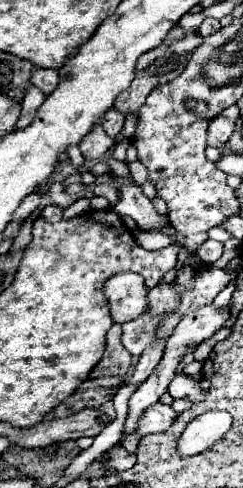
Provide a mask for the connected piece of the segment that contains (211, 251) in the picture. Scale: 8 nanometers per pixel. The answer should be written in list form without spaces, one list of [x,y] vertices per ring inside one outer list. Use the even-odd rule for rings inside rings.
[[[206,241],[200,249],[198,249],[198,257],[206,263],[206,265],[212,265],[212,263],[216,263],[218,259],[220,259],[220,249],[224,247],[224,243],[218,243],[218,241]]]

